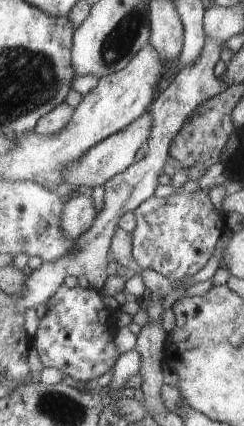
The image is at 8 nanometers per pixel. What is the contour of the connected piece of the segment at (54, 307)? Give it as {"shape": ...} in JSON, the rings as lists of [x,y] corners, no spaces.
{"shape":[[[63,285],[49,305],[49,314],[41,318],[33,338],[33,346],[45,367],[55,367],[77,381],[96,381],[114,369],[121,355],[114,337],[115,311],[109,313],[99,291],[91,286],[87,289],[78,286],[71,289]]]}

